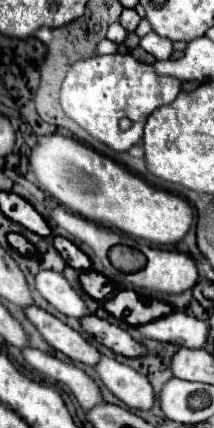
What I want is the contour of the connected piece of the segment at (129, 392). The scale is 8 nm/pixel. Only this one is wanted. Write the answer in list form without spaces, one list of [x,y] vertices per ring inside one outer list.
[[[101,357],[101,361],[95,365],[95,371],[103,385],[129,409],[149,411],[153,407],[155,393],[145,375],[109,357]]]

